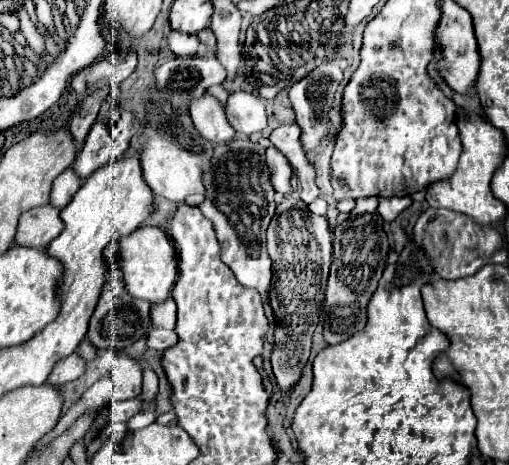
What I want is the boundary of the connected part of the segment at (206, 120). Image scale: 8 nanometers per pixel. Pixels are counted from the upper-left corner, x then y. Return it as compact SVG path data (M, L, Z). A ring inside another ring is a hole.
M205 94L199 100L191 100L189 114L197 132L205 140L211 140L215 144L227 144L235 138L235 132L233 128L229 128L229 122L225 120L225 110L217 98Z

